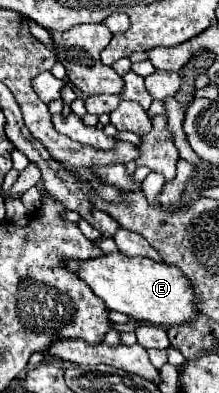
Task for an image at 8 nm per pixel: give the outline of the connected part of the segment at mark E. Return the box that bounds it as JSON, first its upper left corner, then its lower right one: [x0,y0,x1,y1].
[66,251,200,327]

